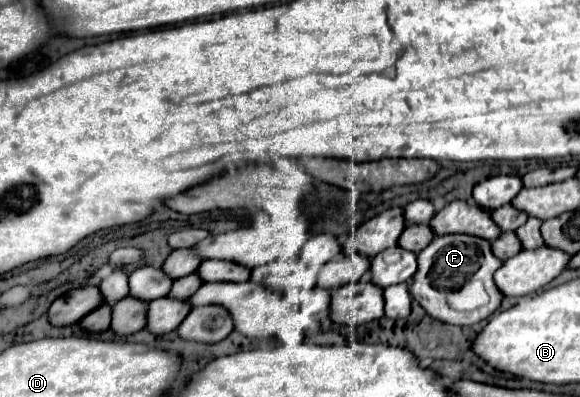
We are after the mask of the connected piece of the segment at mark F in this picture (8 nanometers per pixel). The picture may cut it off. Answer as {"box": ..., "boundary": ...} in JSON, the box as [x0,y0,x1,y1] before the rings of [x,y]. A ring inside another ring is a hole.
{"box":[408,235,504,325],"boundary":[[[440,235],[436,237],[422,253],[418,253],[418,273],[414,273],[414,283],[408,285],[412,297],[426,309],[426,313],[442,323],[450,323],[450,325],[476,325],[484,319],[488,319],[502,303],[504,295],[502,291],[496,287],[494,283],[494,273],[502,267],[502,259],[498,259],[492,253],[492,245],[482,239],[482,237],[474,237],[474,235]],[[472,279],[480,279],[484,281],[486,293],[490,295],[490,301],[474,311],[456,311],[450,307],[448,303],[448,293],[462,289],[468,281]]]}

